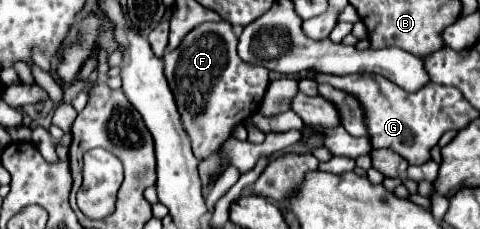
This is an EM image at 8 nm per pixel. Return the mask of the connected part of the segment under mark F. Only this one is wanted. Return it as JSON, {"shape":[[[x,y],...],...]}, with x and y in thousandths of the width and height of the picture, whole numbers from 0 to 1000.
{"shape":[[[425,96],[392,140],[363,227],[342,236],[342,323],[413,699],[458,655],[483,568],[538,489],[563,367],[563,306],[508,279],[492,236],[492,192],[479,96]]]}

